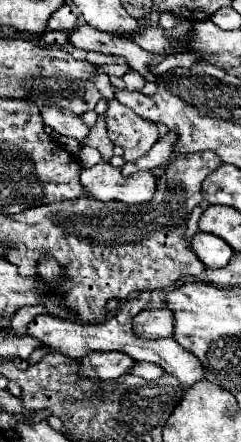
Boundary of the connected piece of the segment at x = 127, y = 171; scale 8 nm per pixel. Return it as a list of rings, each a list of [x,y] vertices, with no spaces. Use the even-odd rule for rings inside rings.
[[[169,131],[169,135],[159,139],[147,155],[139,157],[135,163],[125,163],[123,169],[121,169],[123,175],[131,175],[131,173],[141,171],[141,169],[155,169],[155,167],[169,163],[171,155],[173,155],[173,145],[175,145],[175,133]]]

